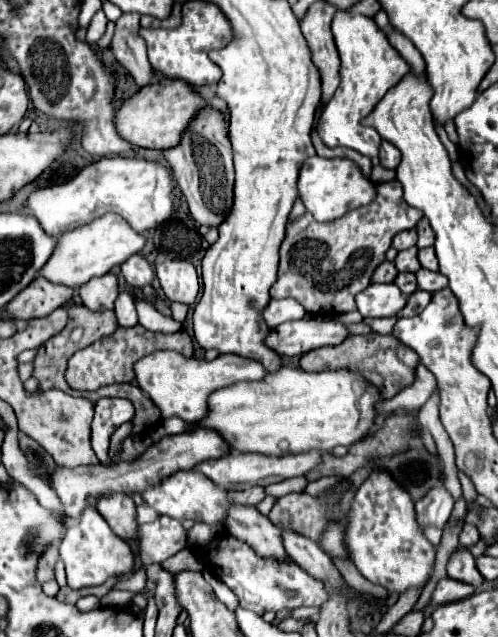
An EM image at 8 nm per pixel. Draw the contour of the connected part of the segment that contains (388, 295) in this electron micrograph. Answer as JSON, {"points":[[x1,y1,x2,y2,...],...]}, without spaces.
{"points":[[370,284,356,296,356,306,364,318,388,318,396,316,406,300,396,284]]}

